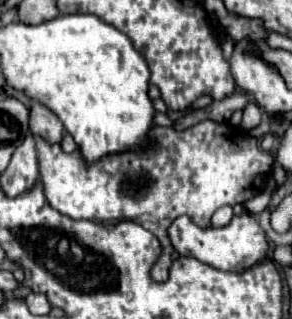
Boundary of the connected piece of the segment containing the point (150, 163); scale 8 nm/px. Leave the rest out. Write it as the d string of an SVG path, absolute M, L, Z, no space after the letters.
M203 120L193 128L177 132L173 128L153 126L149 136L153 138L155 146L125 150L119 154L103 156L101 160L87 164L79 150L67 154L61 150L59 144L47 144L43 138L37 138L37 156L39 156L39 176L45 186L45 198L57 212L73 218L73 220L91 220L99 224L115 224L123 220L133 220L147 230L151 230L163 248L161 258L151 270L155 282L165 282L169 276L173 246L167 236L167 228L179 216L189 216L197 226L211 228L211 216L221 206L235 206L245 204L255 194L261 194L265 188L267 174L271 174L271 166L275 158L269 152L259 148L257 138L249 132L241 130L239 126L231 126L229 122L213 122Z

